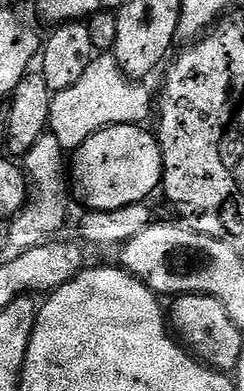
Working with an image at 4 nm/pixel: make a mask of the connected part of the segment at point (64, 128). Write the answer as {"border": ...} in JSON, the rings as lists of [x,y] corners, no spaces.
{"border":[[[101,53],[93,57],[90,68],[73,86],[53,93],[48,130],[61,146],[75,148],[108,126],[147,123],[154,114],[154,94],[144,86],[147,85],[143,81],[124,75],[115,56]]]}

